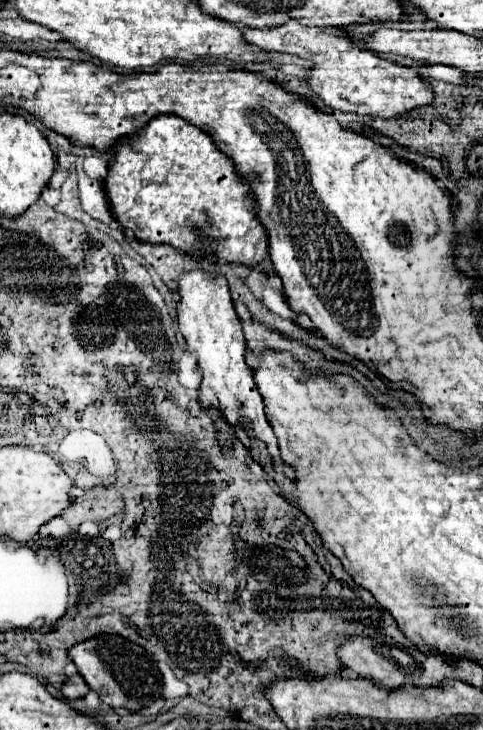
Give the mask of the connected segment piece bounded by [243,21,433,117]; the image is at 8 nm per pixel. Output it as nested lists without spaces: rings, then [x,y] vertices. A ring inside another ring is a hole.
[[[295,21],[269,29],[243,27],[243,37],[247,43],[257,45],[259,49],[291,53],[313,61],[313,67],[307,71],[305,85],[331,109],[373,117],[397,117],[433,101],[431,89],[423,83],[415,69],[385,61],[363,45],[357,47],[347,37],[323,31],[319,27],[305,27]]]

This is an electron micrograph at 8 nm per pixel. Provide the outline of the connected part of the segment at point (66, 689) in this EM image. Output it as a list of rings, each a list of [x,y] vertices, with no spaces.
[[[79,673],[67,677],[65,683],[63,683],[63,689],[61,689],[63,697],[69,699],[69,701],[73,701],[73,699],[81,699],[87,691],[89,691],[89,687],[87,687],[87,683],[83,681],[83,677],[81,677]]]

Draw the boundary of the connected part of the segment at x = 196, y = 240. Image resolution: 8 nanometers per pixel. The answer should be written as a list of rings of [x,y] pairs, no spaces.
[[[157,115],[141,131],[115,145],[115,155],[105,179],[105,191],[111,201],[111,211],[115,213],[115,219],[125,229],[131,229],[139,241],[147,241],[153,245],[169,243],[185,253],[205,253],[209,249],[209,241],[231,237],[235,239],[235,243],[231,243],[231,249],[227,249],[229,263],[237,261],[243,265],[255,265],[267,255],[267,233],[263,231],[263,225],[255,219],[255,201],[249,185],[235,173],[231,159],[219,153],[207,133],[177,115]]]

